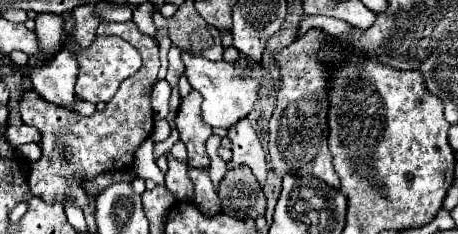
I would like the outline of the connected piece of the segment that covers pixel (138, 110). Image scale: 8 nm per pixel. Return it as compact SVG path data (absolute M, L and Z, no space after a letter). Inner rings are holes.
M103 22L97 28L97 34L115 34L123 40L129 40L137 50L141 50L143 66L133 76L129 76L117 90L115 98L107 102L107 108L103 112L95 112L91 118L85 118L73 110L53 106L47 100L43 100L37 92L25 92L21 98L21 118L25 124L35 126L41 134L41 148L43 156L35 164L31 164L29 172L29 188L35 196L43 200L55 200L65 202L65 196L69 194L77 206L83 210L89 206L89 200L85 198L85 190L81 186L81 180L91 180L93 176L101 172L111 170L127 170L133 166L135 150L139 144L151 136L153 130L153 108L151 98L145 92L157 78L159 72L159 48L155 40L135 26L135 22Z

